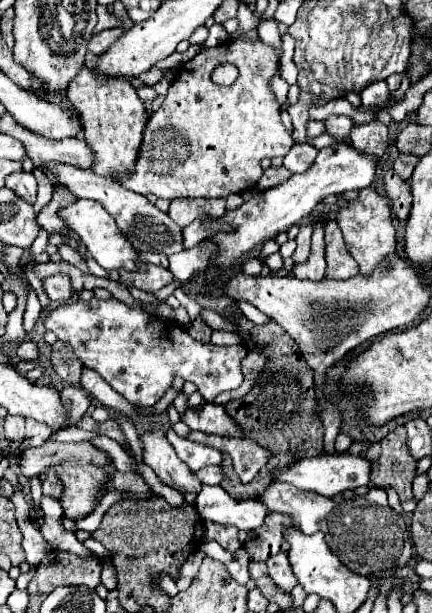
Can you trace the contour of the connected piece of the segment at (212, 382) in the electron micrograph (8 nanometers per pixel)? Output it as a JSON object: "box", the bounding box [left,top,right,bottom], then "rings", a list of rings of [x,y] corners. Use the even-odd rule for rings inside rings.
{"box":[43,298,247,408],"rings":[[[91,298],[89,302],[81,302],[81,300],[61,302],[47,312],[43,324],[47,330],[55,332],[55,336],[61,342],[65,342],[73,348],[75,356],[83,362],[85,368],[95,370],[111,388],[115,388],[123,398],[127,398],[131,404],[137,404],[137,406],[145,406],[145,408],[153,406],[167,392],[167,388],[171,386],[175,376],[181,376],[183,380],[197,384],[199,394],[207,402],[213,402],[213,398],[219,392],[237,388],[243,380],[243,374],[239,368],[241,358],[245,358],[245,354],[247,354],[247,350],[243,346],[201,344],[201,342],[193,340],[187,334],[187,330],[183,326],[179,326],[177,322],[159,318],[143,306],[127,306],[125,302],[121,302],[117,298],[109,298],[109,300]]]}

